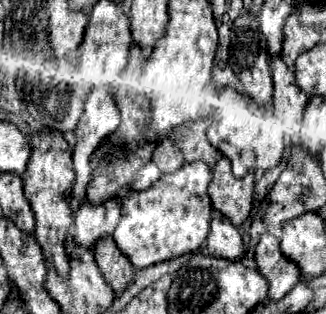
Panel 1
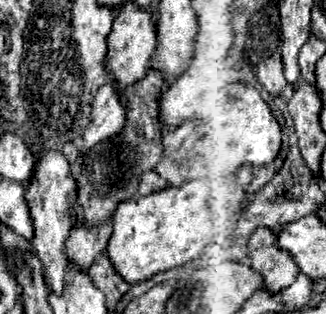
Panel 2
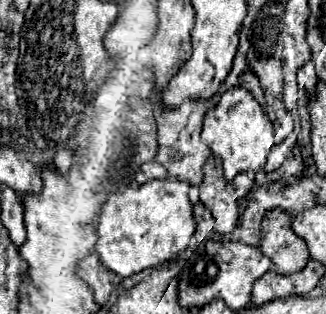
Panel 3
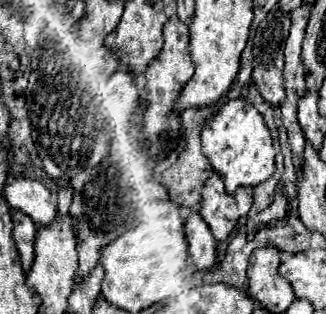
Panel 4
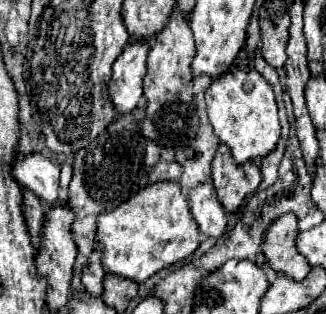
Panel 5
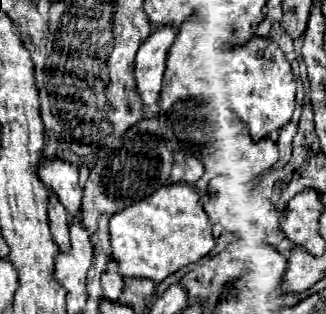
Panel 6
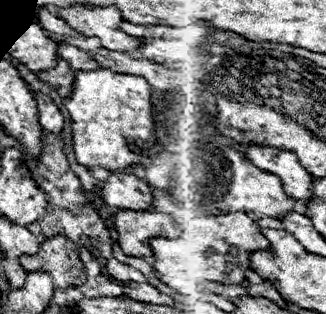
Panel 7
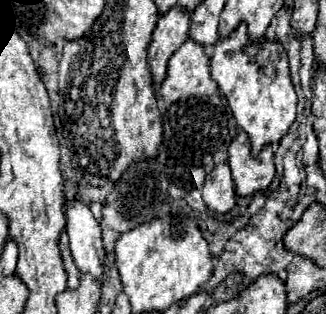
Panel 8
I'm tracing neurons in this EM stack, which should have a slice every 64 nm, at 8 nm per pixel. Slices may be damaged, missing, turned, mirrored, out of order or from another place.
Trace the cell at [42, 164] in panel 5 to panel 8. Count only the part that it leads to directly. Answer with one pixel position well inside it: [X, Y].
[84, 231]

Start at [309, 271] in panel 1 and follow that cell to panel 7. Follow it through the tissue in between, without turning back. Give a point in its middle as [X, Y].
[22, 304]

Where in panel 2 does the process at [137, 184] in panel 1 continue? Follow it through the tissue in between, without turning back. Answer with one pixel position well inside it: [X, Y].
[151, 183]

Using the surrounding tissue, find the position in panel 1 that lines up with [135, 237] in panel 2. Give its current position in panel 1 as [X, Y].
[140, 227]

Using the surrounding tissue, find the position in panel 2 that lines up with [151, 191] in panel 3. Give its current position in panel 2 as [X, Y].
[159, 200]

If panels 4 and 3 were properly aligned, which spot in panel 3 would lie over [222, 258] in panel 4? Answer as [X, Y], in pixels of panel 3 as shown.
[240, 213]

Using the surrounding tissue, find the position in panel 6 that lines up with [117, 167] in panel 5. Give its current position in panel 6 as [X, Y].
[134, 164]

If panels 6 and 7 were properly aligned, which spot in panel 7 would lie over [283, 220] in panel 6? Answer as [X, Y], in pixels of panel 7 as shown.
[62, 235]

